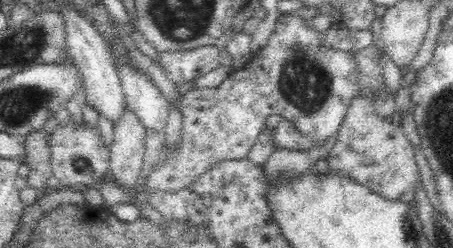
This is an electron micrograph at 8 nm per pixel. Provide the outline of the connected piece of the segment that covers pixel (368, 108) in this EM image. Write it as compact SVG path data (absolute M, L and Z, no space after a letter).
M359 90L354 95L337 130L335 145L326 156L329 168L388 200L410 203L414 198L416 184L421 182L420 170L414 159L415 148L397 120L379 117L375 105L376 100L367 100L360 95Z

